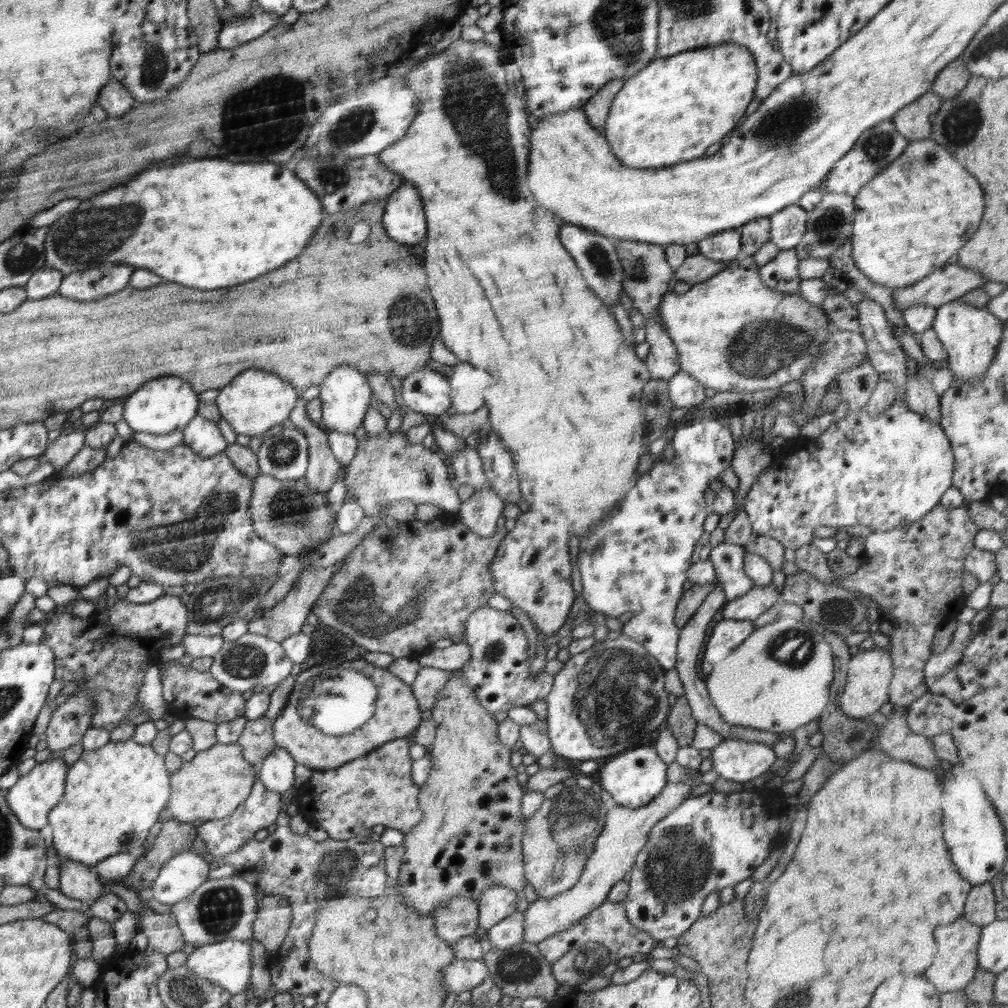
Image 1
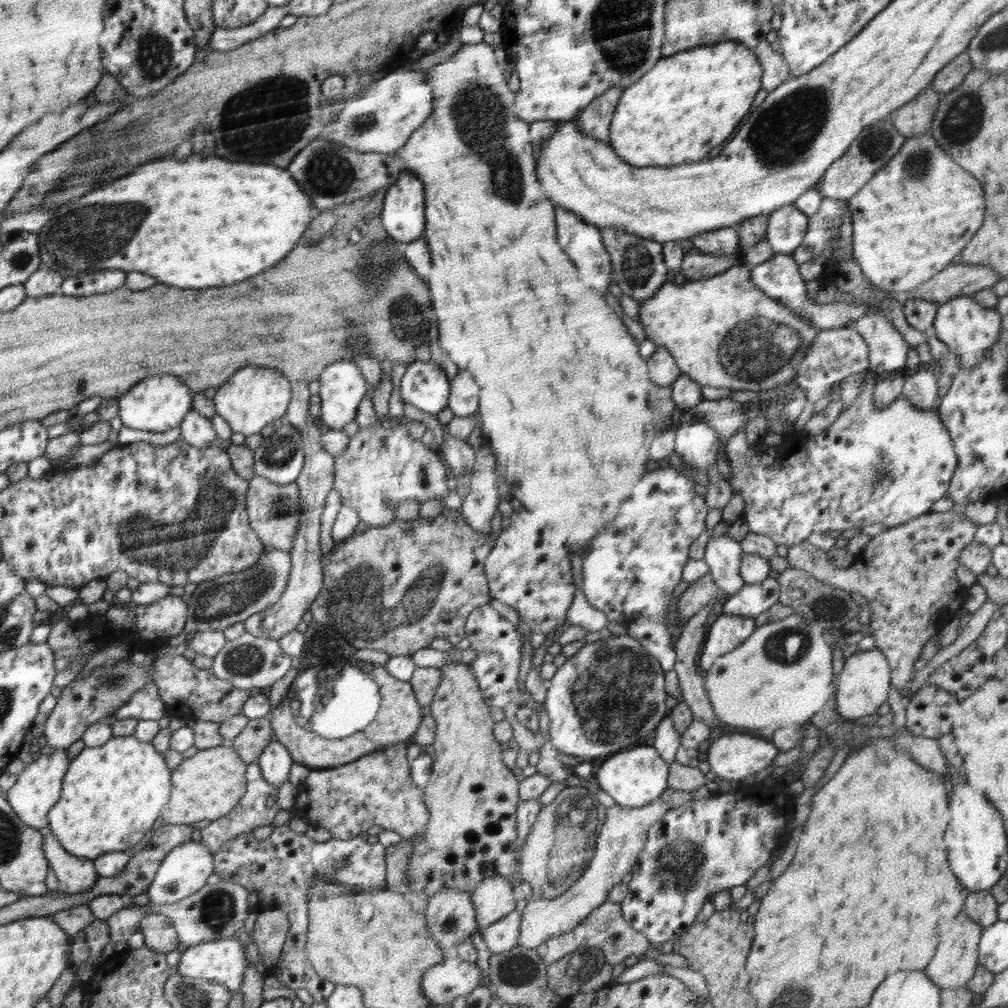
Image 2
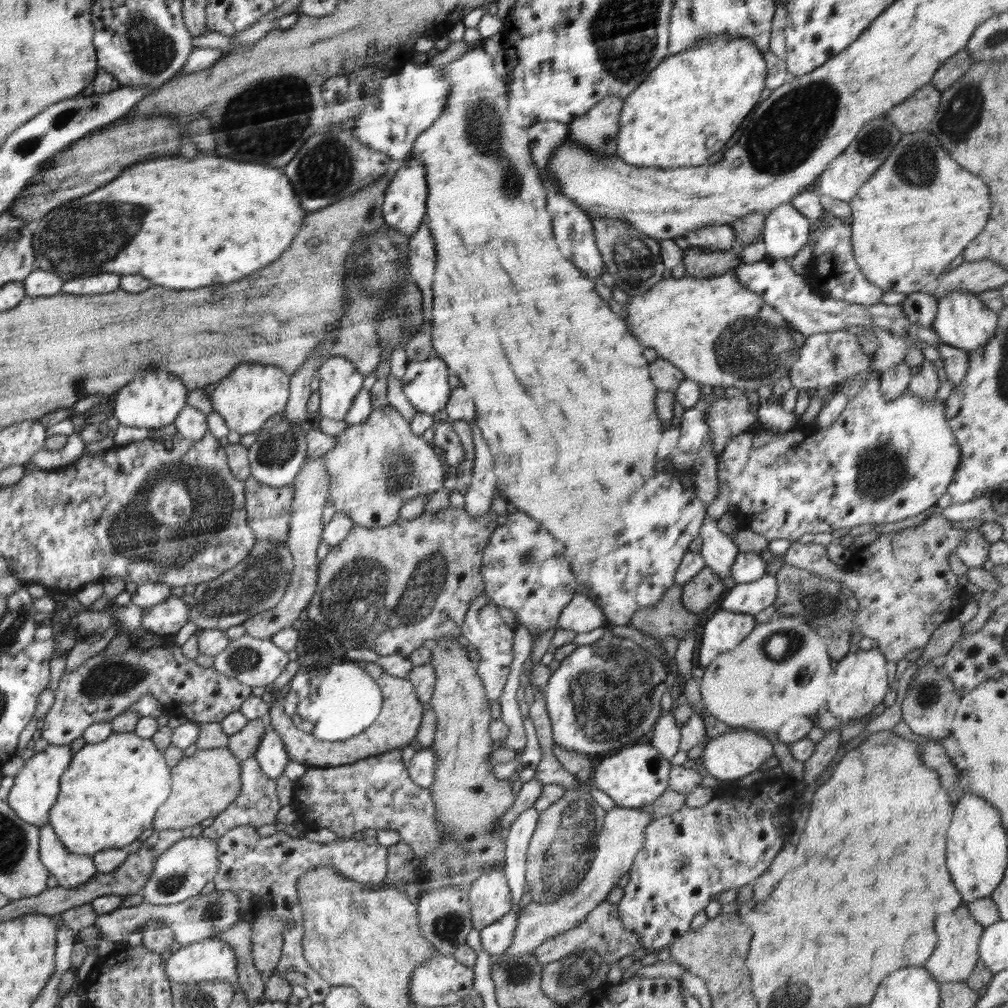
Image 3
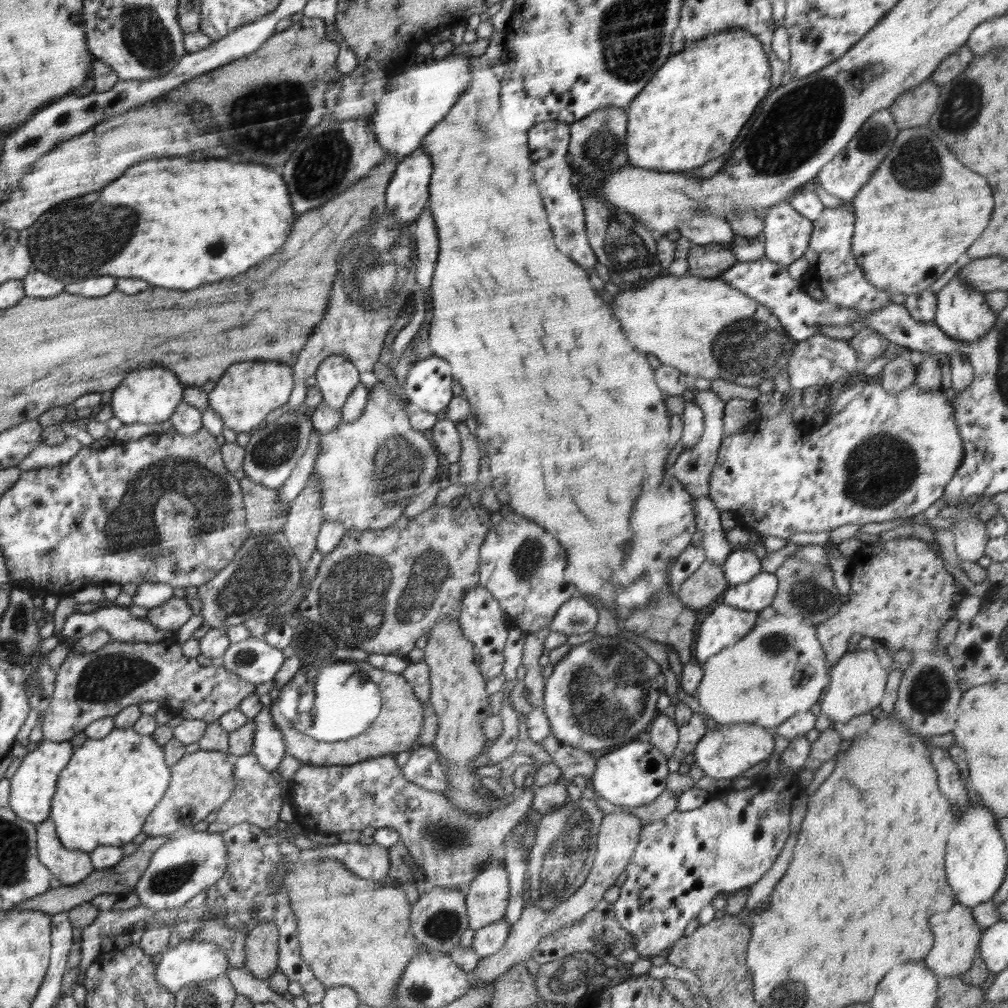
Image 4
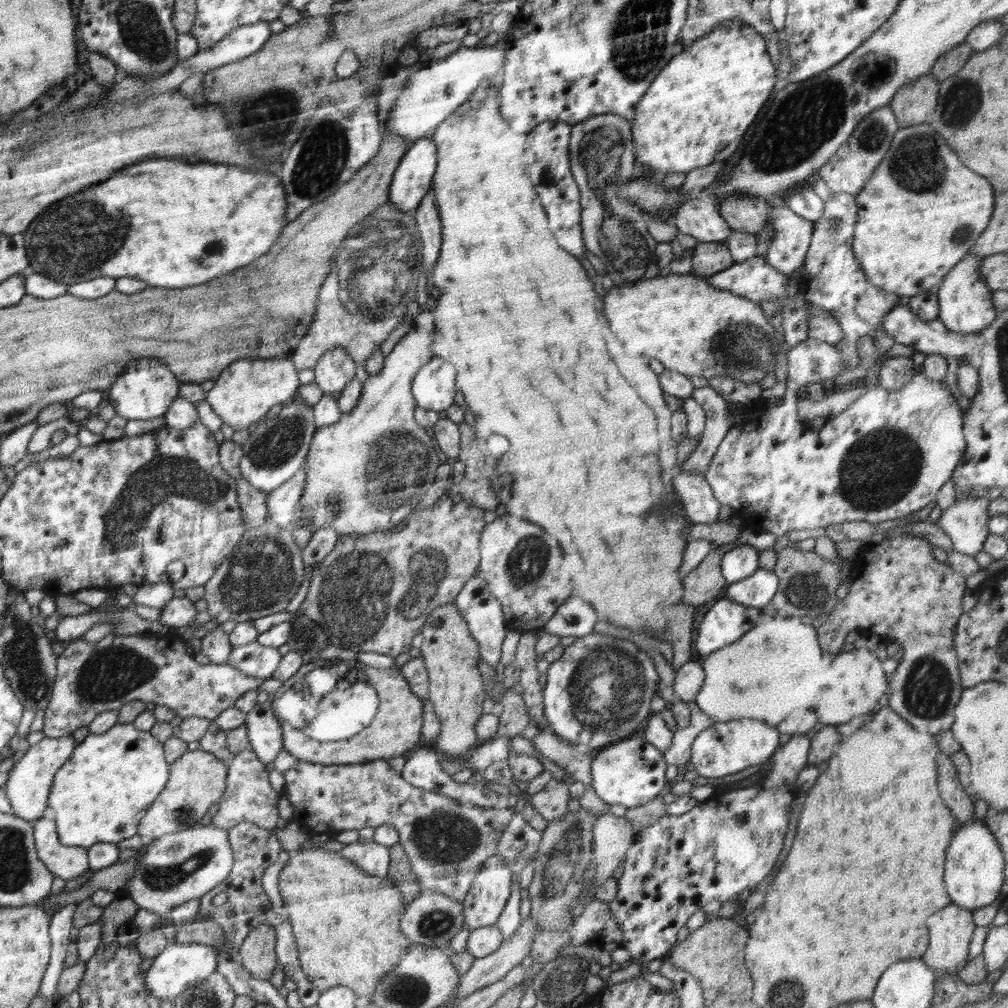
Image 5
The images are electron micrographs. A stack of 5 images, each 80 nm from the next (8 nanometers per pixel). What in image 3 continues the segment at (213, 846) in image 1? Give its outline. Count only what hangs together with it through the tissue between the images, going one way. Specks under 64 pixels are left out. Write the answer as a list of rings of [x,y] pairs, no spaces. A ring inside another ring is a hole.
[[[250,757],[242,761],[242,792],[235,798],[233,803],[230,803],[215,816],[212,825],[206,827],[201,835],[217,842],[221,836],[240,825],[258,828],[259,826],[264,826],[264,824],[276,824],[276,814],[278,814],[280,808],[276,792],[276,780],[266,776],[255,757]]]

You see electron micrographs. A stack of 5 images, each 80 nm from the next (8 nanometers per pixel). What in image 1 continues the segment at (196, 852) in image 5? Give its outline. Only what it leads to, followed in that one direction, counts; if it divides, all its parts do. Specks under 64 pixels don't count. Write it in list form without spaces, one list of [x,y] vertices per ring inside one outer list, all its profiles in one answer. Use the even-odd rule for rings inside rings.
[[[194,847],[181,850],[163,864],[151,886],[152,896],[165,905],[188,898],[208,880],[210,868]]]

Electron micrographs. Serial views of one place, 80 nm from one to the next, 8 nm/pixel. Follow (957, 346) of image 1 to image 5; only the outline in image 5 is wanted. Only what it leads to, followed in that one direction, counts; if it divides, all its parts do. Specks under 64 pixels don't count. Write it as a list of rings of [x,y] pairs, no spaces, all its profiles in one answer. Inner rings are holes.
[[[968,253],[960,262],[957,262],[939,285],[937,297],[939,300],[938,319],[948,329],[957,333],[974,334],[984,330],[996,320],[998,313],[992,302],[992,293],[977,271],[984,256]]]

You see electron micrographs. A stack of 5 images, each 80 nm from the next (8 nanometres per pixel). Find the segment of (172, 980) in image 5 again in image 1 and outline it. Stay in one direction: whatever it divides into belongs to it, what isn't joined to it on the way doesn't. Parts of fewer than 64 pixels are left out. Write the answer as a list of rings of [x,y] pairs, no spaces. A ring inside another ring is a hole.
[[[227,939],[197,947],[185,965],[197,976],[236,995],[250,984],[252,961],[249,941]]]

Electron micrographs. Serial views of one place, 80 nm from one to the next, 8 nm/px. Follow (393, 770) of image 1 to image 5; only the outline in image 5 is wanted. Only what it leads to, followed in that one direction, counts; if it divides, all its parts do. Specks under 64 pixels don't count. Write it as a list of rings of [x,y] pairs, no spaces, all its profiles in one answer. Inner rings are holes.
[[[374,760],[368,764],[321,765],[306,761],[296,761],[283,772],[286,794],[293,806],[292,821],[304,832],[314,835],[333,835],[344,830],[360,830],[367,826],[376,828],[382,823],[391,824],[399,834],[400,846],[408,855],[412,872],[422,889],[436,890],[463,903],[470,885],[478,870],[488,858],[495,854],[497,842],[514,813],[521,810],[523,800],[514,808],[482,808],[457,800],[440,793],[421,791],[408,784],[401,773],[393,771],[389,760]]]

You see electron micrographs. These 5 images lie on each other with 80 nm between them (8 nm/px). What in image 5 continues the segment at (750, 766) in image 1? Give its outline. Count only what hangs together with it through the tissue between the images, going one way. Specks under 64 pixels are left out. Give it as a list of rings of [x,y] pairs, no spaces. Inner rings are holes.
[[[753,718],[713,723],[694,739],[689,767],[704,778],[720,778],[740,772],[755,764],[764,764],[779,747],[779,733],[776,727]]]

